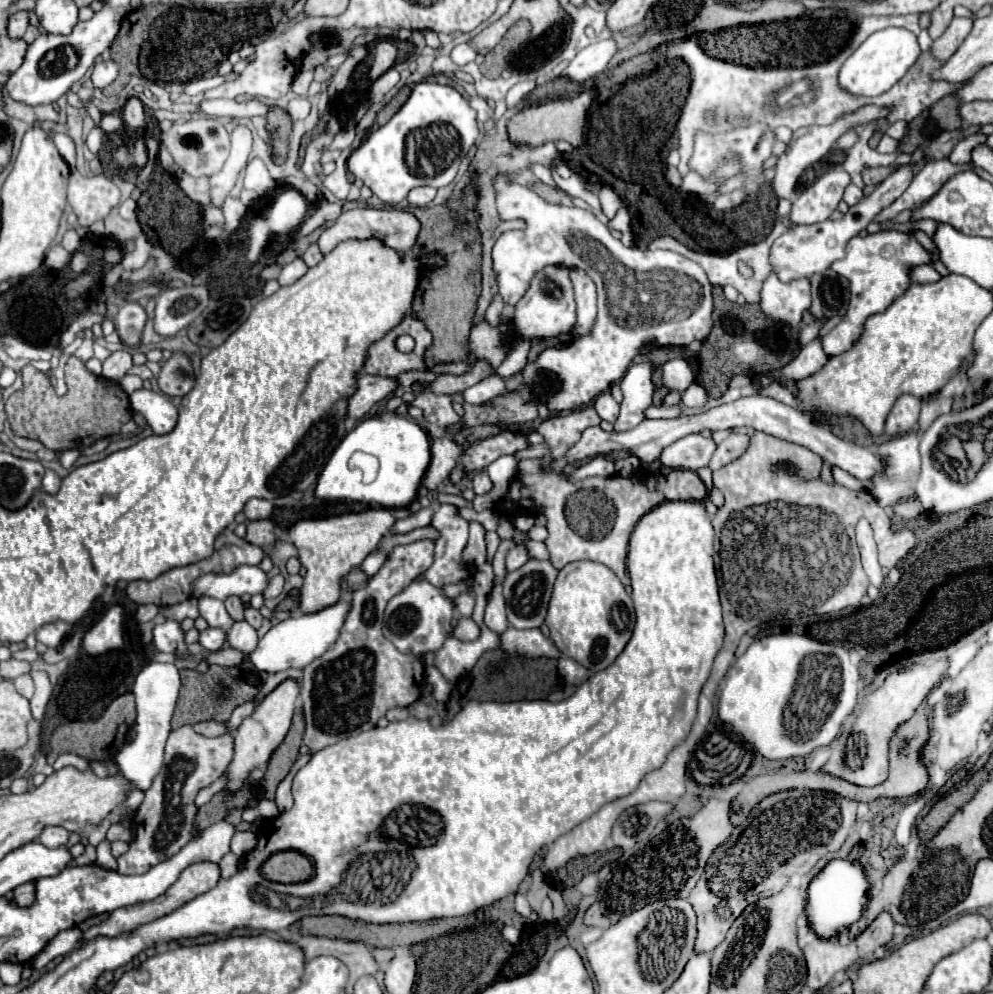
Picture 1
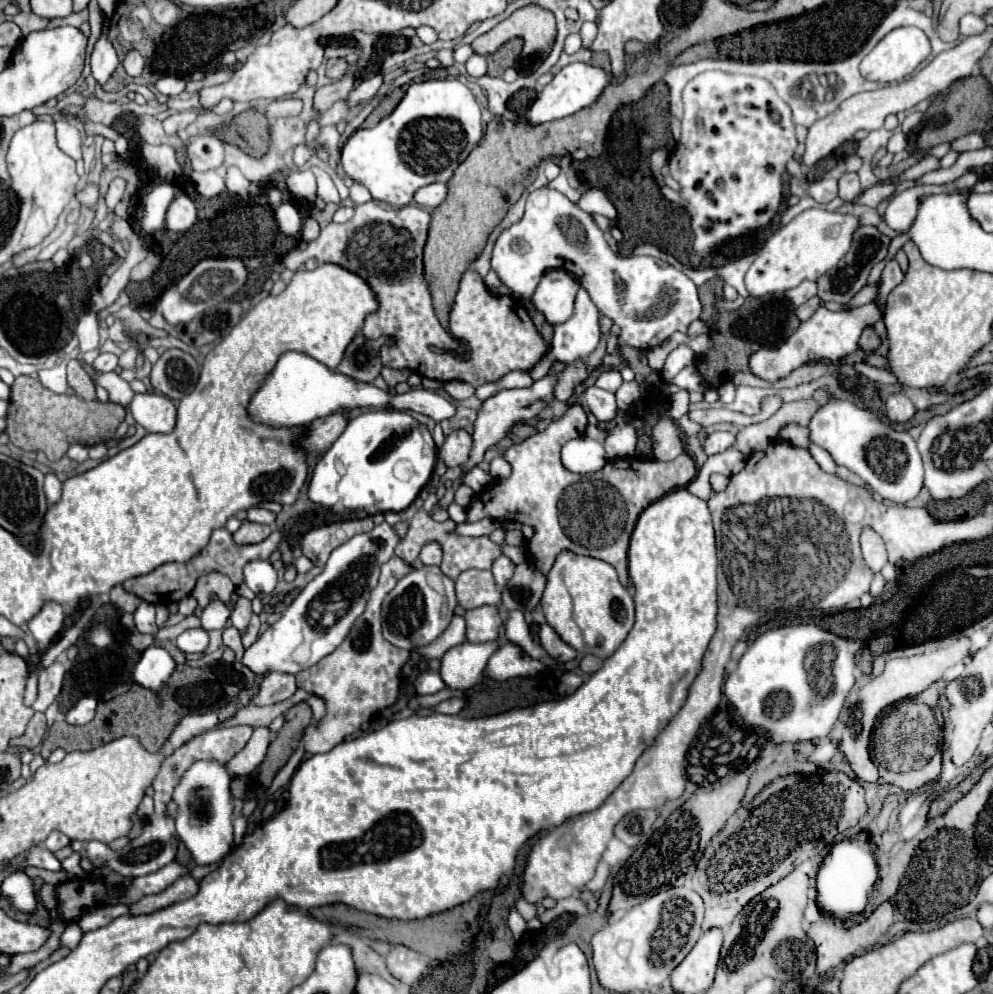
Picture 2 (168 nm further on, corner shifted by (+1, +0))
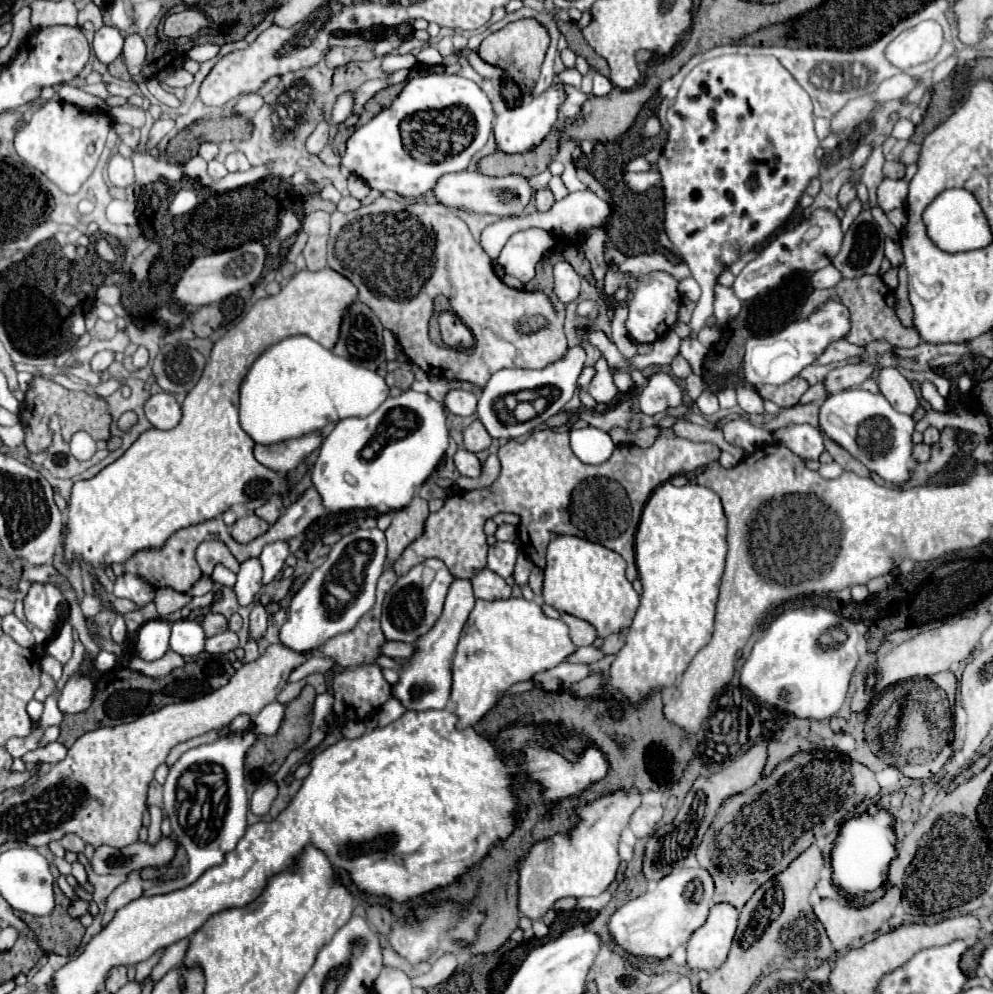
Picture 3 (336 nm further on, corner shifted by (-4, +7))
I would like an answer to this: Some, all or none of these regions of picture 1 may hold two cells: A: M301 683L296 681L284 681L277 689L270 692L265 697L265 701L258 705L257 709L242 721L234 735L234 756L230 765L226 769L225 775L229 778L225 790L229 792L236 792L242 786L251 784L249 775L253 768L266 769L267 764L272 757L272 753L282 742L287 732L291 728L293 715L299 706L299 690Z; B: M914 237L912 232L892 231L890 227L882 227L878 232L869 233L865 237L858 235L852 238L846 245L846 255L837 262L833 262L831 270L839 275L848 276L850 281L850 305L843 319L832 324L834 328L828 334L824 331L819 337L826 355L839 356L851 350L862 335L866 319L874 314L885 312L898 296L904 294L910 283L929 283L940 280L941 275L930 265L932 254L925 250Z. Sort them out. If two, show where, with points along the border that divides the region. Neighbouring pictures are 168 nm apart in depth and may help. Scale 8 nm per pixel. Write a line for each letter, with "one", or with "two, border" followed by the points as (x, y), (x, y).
A: one
B: two, border (929, 263), (917, 264), (909, 271), (908, 276), (911, 282)

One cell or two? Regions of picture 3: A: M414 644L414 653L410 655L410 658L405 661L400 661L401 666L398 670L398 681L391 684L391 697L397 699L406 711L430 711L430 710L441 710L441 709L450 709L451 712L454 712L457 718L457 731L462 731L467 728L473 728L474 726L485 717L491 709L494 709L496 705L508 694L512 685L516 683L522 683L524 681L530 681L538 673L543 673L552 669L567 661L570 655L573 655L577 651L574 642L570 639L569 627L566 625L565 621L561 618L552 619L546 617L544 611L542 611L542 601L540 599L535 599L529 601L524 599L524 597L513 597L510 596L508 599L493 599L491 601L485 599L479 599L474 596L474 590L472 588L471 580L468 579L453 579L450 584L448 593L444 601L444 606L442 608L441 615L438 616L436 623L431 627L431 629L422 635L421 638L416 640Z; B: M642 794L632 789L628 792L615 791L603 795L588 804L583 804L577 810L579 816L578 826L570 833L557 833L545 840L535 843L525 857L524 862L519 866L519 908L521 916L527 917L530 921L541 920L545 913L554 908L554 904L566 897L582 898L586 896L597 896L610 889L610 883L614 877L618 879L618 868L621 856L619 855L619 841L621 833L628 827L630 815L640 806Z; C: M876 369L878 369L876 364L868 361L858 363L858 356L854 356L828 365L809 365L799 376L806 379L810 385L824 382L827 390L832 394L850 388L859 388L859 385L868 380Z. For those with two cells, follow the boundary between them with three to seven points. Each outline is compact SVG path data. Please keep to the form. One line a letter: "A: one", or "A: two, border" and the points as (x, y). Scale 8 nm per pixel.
A: two, border (477, 598), (461, 629), (450, 664), (452, 673), (449, 696), (450, 708)
B: one
C: two, border (857, 363), (839, 365), (831, 370), (823, 381)

